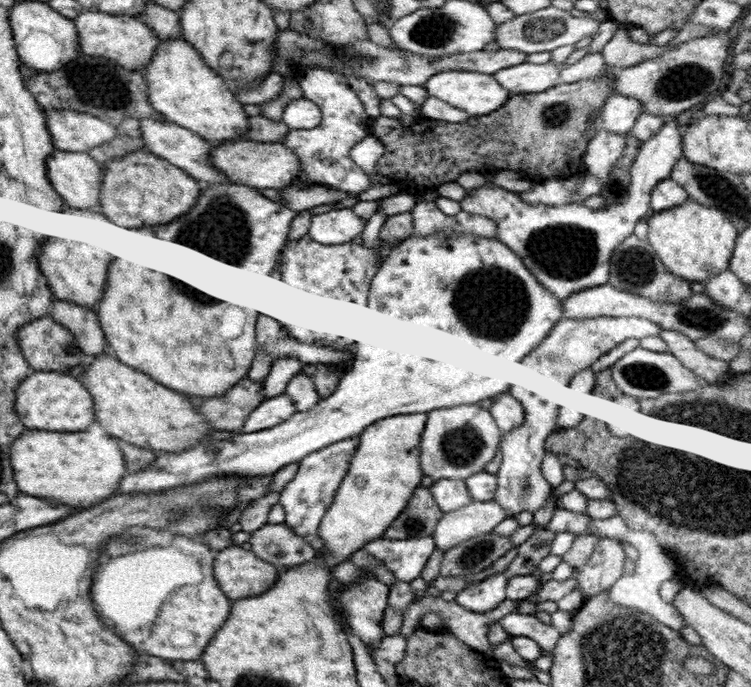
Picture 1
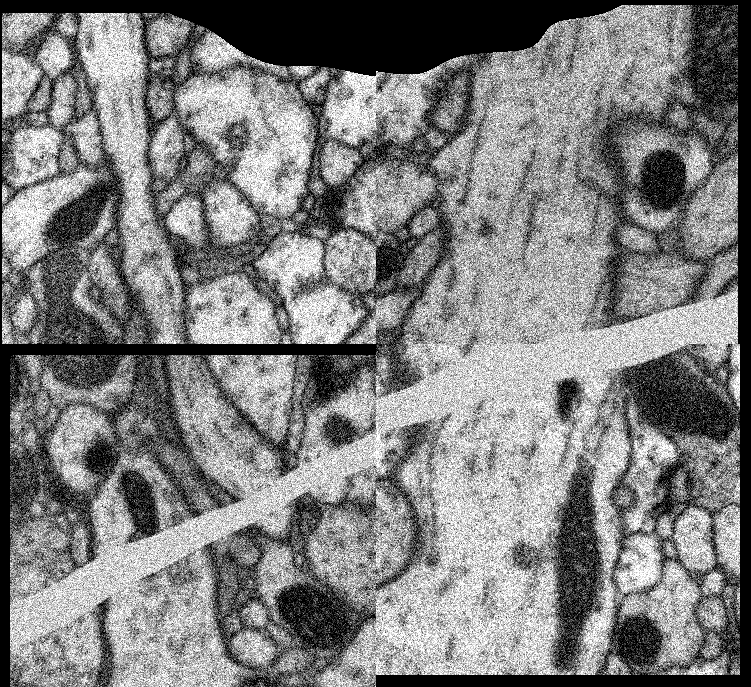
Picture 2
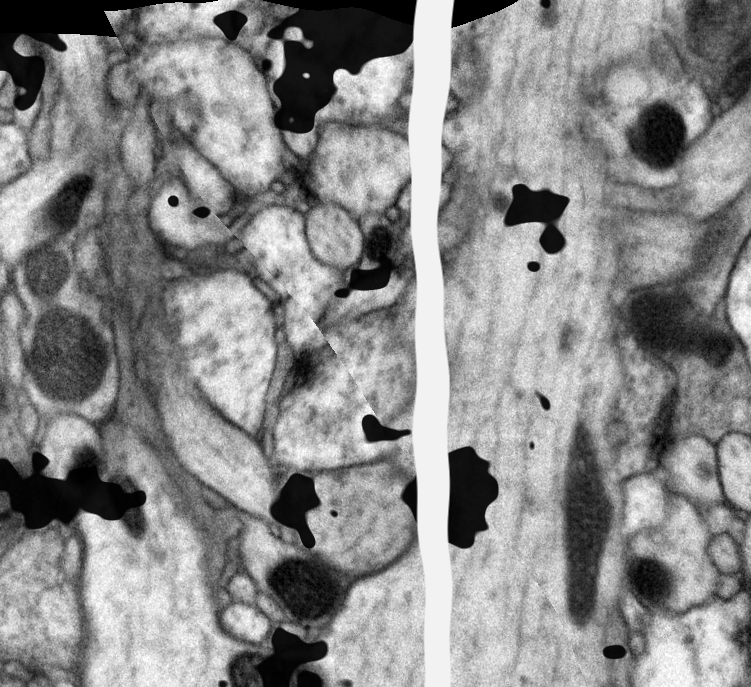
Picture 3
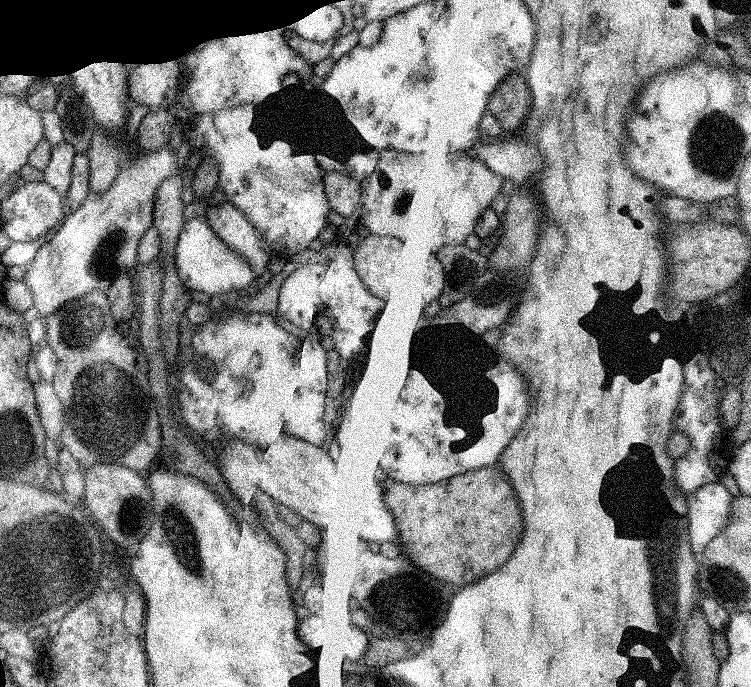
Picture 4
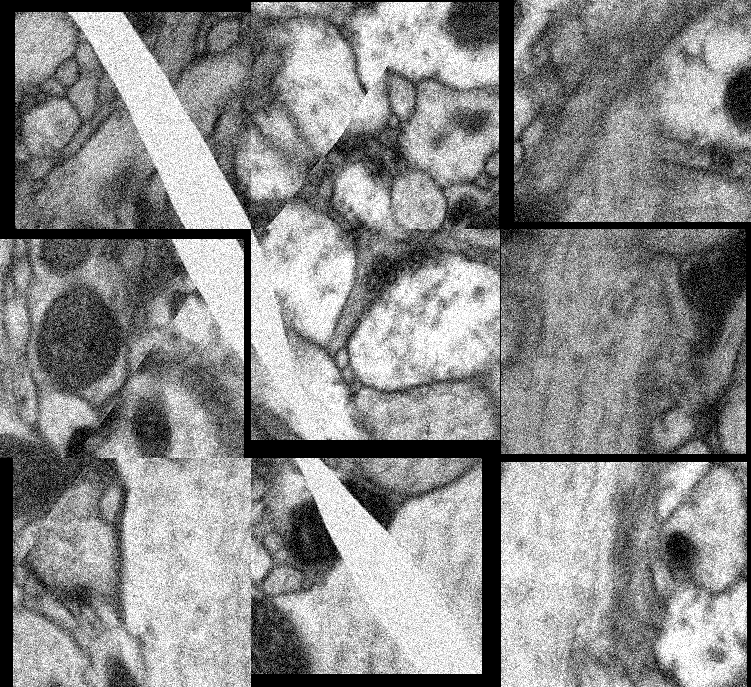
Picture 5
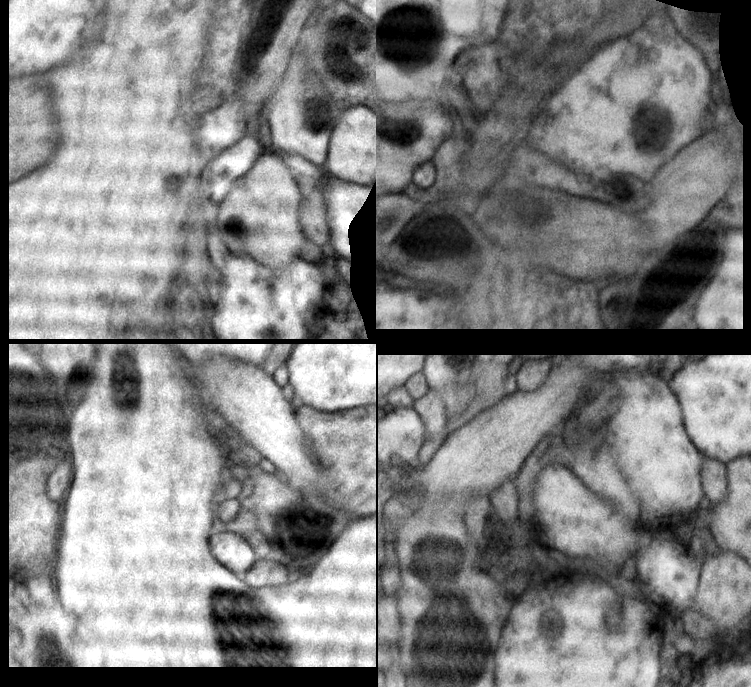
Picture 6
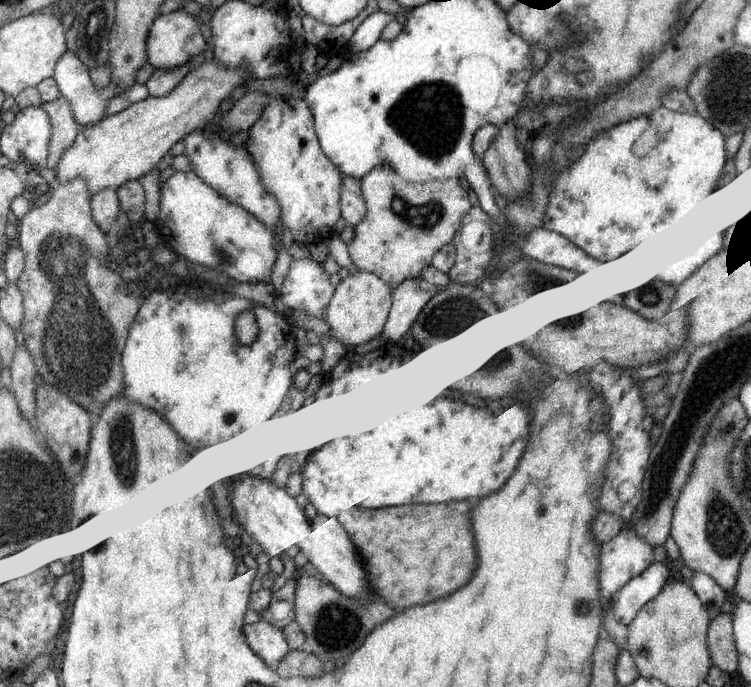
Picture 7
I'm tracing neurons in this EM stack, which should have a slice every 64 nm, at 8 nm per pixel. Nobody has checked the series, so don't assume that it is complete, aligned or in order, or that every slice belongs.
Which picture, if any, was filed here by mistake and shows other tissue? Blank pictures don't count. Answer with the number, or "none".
1

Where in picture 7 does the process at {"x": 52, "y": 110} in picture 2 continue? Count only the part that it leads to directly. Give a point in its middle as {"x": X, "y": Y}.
{"x": 64, "y": 130}

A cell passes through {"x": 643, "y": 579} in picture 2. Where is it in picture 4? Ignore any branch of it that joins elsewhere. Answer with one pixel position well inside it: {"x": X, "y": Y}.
{"x": 709, "y": 508}

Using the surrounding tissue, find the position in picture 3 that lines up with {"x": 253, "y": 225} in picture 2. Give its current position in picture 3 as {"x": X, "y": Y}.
{"x": 228, "y": 198}

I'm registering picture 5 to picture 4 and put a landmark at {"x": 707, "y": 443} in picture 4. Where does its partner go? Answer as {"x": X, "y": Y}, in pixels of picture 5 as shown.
{"x": 701, "y": 399}

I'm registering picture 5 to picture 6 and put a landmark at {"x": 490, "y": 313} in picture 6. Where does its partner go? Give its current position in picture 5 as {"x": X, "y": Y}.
{"x": 566, "y": 292}

